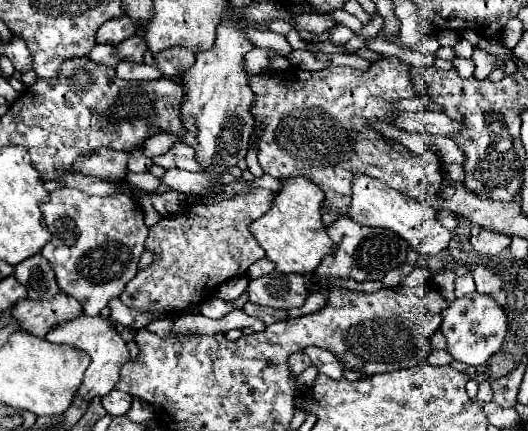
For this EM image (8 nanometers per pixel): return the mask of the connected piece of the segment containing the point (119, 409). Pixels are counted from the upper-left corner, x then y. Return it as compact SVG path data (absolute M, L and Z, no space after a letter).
M118 389L110 391L106 397L102 397L102 405L110 415L126 415L132 407L132 397L128 393L120 393Z

